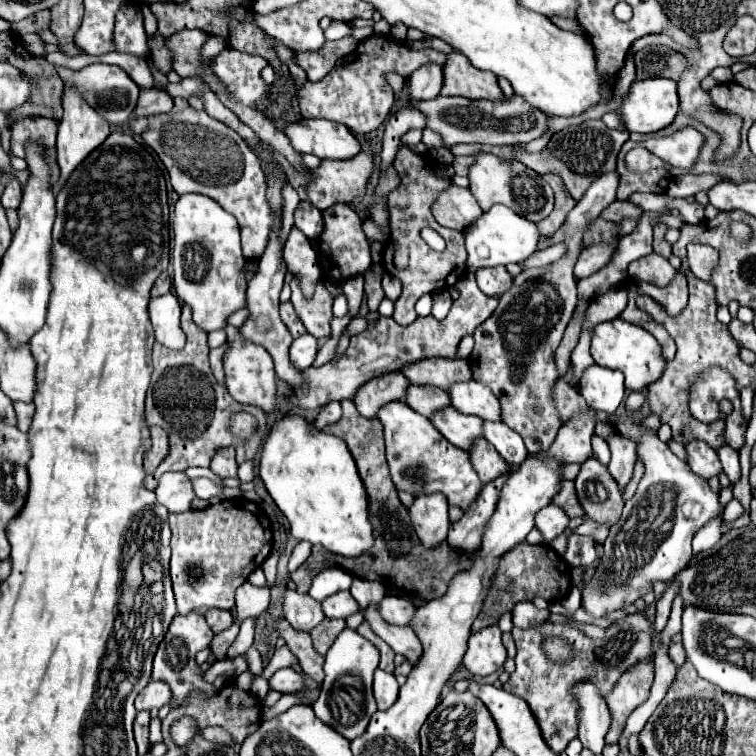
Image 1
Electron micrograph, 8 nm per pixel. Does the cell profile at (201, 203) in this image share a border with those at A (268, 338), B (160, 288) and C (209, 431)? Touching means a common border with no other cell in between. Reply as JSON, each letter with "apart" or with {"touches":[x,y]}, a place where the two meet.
{"A":{"touches":[245,294]},"B":{"touches":[172,282]},"C":{"touches":[192,318]}}

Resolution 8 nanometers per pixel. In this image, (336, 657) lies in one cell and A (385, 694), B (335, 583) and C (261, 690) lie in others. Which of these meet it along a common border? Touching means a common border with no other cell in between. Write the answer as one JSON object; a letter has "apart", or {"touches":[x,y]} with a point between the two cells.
{"A":{"touches":[372,690]},"B":"apart","C":"apart"}

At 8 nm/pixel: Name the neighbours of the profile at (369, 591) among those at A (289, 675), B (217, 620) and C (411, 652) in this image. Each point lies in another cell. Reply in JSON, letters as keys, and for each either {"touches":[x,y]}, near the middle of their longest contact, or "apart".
{"A":"apart","B":"apart","C":{"touches":[368,606]}}

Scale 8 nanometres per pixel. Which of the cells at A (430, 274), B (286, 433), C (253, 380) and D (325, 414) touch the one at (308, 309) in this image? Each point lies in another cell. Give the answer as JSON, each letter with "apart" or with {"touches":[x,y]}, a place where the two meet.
{"A":"apart","B":"apart","C":"apart","D":"apart"}

